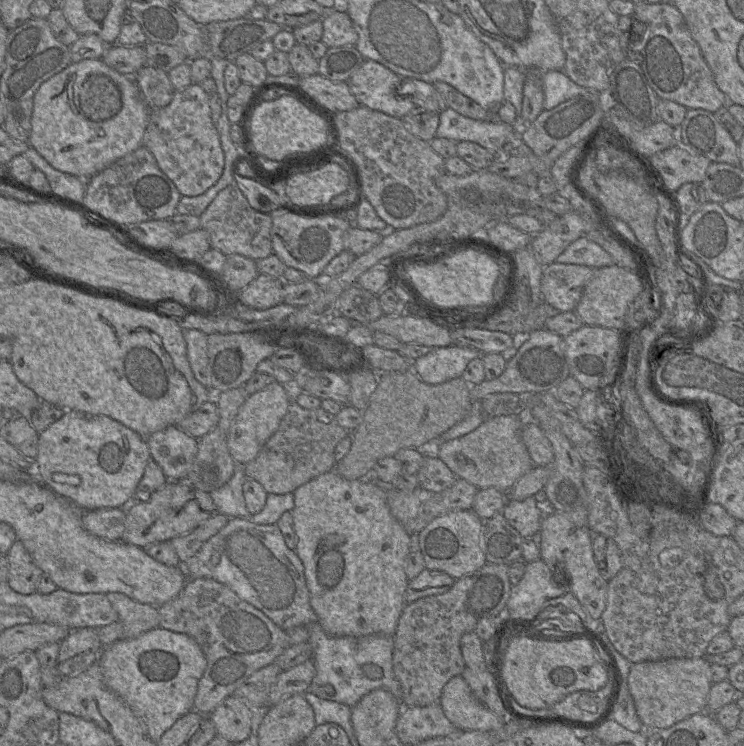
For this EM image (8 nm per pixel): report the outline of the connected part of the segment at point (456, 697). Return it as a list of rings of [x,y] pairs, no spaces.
[[[461,675],[446,683],[440,705],[446,717],[458,730],[498,730],[506,721],[497,717],[474,696]]]

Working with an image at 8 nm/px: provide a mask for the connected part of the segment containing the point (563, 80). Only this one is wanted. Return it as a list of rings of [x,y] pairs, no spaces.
[[[551,70],[545,73],[532,74],[539,76],[543,84],[544,110],[550,110],[560,103],[578,95],[582,95],[587,92],[596,92],[577,85],[561,71]]]

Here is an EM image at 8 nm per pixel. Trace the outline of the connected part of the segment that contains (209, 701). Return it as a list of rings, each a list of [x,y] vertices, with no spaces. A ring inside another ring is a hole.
[[[211,578],[188,579],[179,595],[158,607],[161,628],[187,634],[201,647],[207,666],[198,684],[193,709],[209,715],[255,671],[273,663],[288,647],[285,630],[262,611]]]

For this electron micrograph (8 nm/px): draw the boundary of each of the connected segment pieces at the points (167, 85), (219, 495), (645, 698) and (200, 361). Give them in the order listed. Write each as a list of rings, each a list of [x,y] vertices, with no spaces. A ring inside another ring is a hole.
[[[144,66],[132,77],[149,108],[162,108],[172,101],[175,90],[164,71]]]
[[[236,463],[231,479],[210,493],[217,513],[224,514],[229,518],[250,518],[251,514],[246,507],[243,495],[243,483],[247,478],[244,466]]]
[[[706,656],[634,663],[627,681],[640,721],[646,729],[652,730],[671,727],[691,715],[706,711],[713,684],[711,663]]]
[[[197,329],[183,330],[186,343],[187,360],[194,378],[203,386],[211,389],[209,359],[207,354],[207,335]]]

